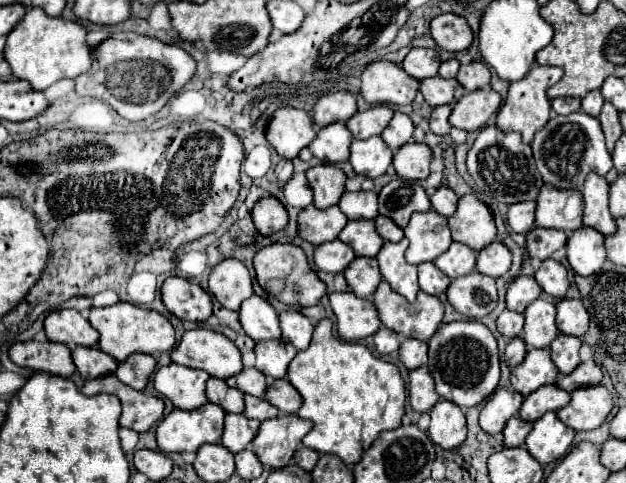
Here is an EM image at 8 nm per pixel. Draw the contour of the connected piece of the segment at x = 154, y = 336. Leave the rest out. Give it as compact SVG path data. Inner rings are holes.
M117 302L107 308L91 308L89 322L99 330L101 340L99 348L111 356L115 356L119 362L127 360L131 354L159 354L159 352L169 352L175 346L175 330L171 322L155 312L155 310L145 310L137 308L127 302Z

